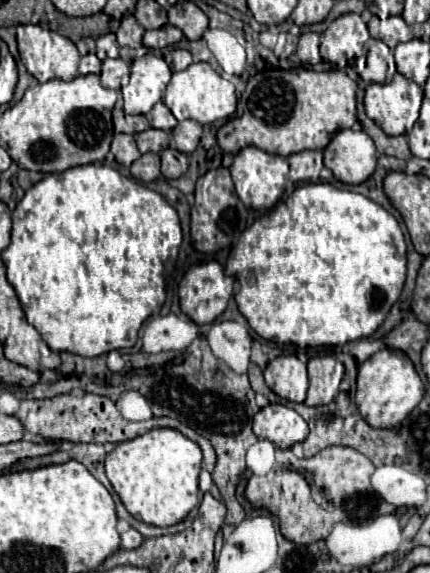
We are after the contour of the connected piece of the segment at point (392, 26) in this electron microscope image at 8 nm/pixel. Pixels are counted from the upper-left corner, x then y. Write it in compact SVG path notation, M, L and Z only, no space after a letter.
M393 16L393 18L381 20L379 38L393 50L399 42L409 42L413 38L413 30L411 30L411 26L405 24L405 20L401 16Z

